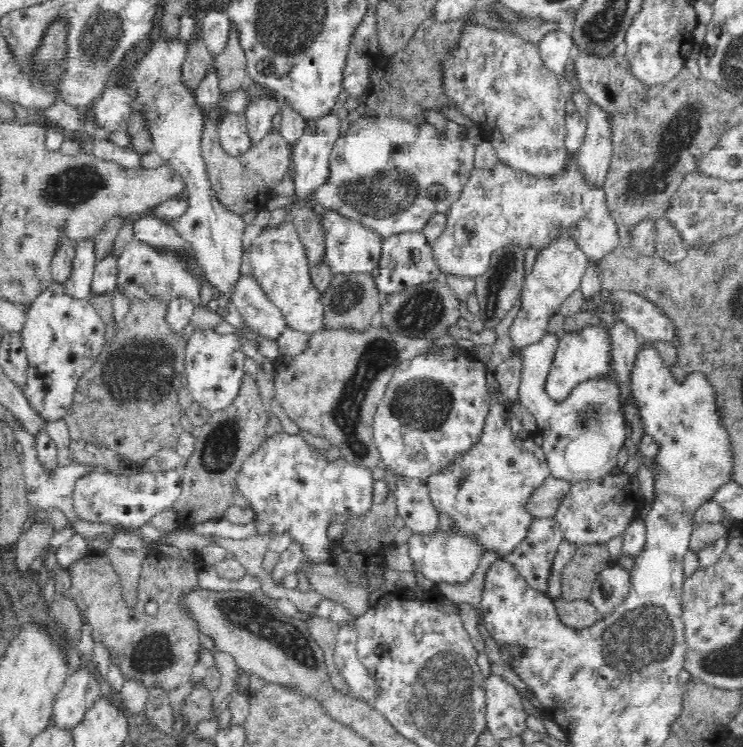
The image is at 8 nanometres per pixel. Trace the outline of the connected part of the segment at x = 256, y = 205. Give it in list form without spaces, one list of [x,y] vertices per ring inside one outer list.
[[[211,117],[206,126],[203,126],[203,134],[201,135],[201,155],[204,159],[204,168],[206,171],[206,179],[212,185],[212,190],[216,191],[216,199],[224,205],[228,210],[242,215],[249,210],[259,210],[264,207],[265,203],[272,196],[272,192],[286,173],[291,169],[291,146],[282,137],[279,137],[278,130],[272,130],[270,137],[263,139],[257,146],[251,146],[239,158],[230,156],[220,148],[218,144],[218,119]]]

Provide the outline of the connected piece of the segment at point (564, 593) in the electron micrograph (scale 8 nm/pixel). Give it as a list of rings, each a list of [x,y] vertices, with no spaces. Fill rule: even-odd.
[[[580,546],[561,571],[561,598],[566,601],[586,600],[596,574],[610,564],[610,553],[604,546]]]

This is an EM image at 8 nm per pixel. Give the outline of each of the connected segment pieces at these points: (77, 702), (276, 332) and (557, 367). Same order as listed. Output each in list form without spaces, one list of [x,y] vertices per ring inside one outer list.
[[[83,664],[65,679],[63,688],[58,691],[53,700],[49,724],[60,731],[71,731],[102,696],[91,664]]]
[[[243,276],[235,284],[231,300],[249,330],[262,338],[278,340],[287,330],[283,312],[268,298],[252,276]]]
[[[603,323],[586,326],[581,330],[566,333],[559,340],[557,351],[551,369],[547,374],[546,392],[552,400],[562,402],[570,396],[572,389],[580,383],[592,379],[606,379],[610,374],[610,344],[611,332]]]

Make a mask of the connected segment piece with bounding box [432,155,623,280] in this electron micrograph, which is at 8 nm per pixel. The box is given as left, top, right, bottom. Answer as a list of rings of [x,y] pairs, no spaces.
[[[572,155],[567,156],[567,171],[564,171],[559,178],[556,179],[536,179],[530,177],[530,175],[524,174],[522,171],[517,171],[516,169],[508,167],[508,165],[500,162],[500,160],[495,164],[493,169],[475,169],[472,171],[468,182],[464,185],[462,192],[458,200],[452,204],[449,211],[446,213],[447,223],[444,232],[440,235],[440,238],[433,243],[433,253],[436,262],[438,263],[439,270],[444,274],[454,274],[454,276],[460,276],[461,278],[472,278],[476,279],[478,276],[482,276],[488,271],[491,263],[491,256],[493,252],[498,249],[504,248],[508,244],[522,244],[523,248],[530,249],[531,247],[538,250],[544,247],[548,242],[560,232],[560,228],[567,228],[567,232],[573,236],[573,239],[577,242],[577,245],[586,253],[588,259],[600,261],[607,254],[614,252],[614,249],[623,244],[623,239],[619,235],[619,228],[614,222],[613,216],[608,210],[607,203],[604,200],[604,191],[600,187],[588,187],[584,184],[584,179],[580,178],[580,171],[576,171],[576,161]]]

